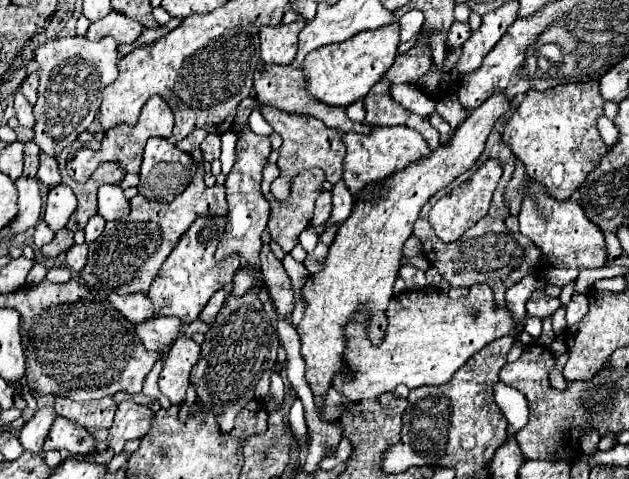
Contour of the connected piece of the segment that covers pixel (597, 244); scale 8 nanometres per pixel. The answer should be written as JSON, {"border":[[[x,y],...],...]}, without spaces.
{"border":[[[525,178],[527,186],[523,192],[521,212],[519,212],[519,224],[521,234],[531,238],[535,246],[545,254],[545,258],[555,268],[597,268],[605,264],[607,248],[603,234],[595,224],[589,224],[589,220],[583,216],[581,206],[573,200],[555,200],[547,194],[545,186],[541,182],[535,182],[533,178]]]}

